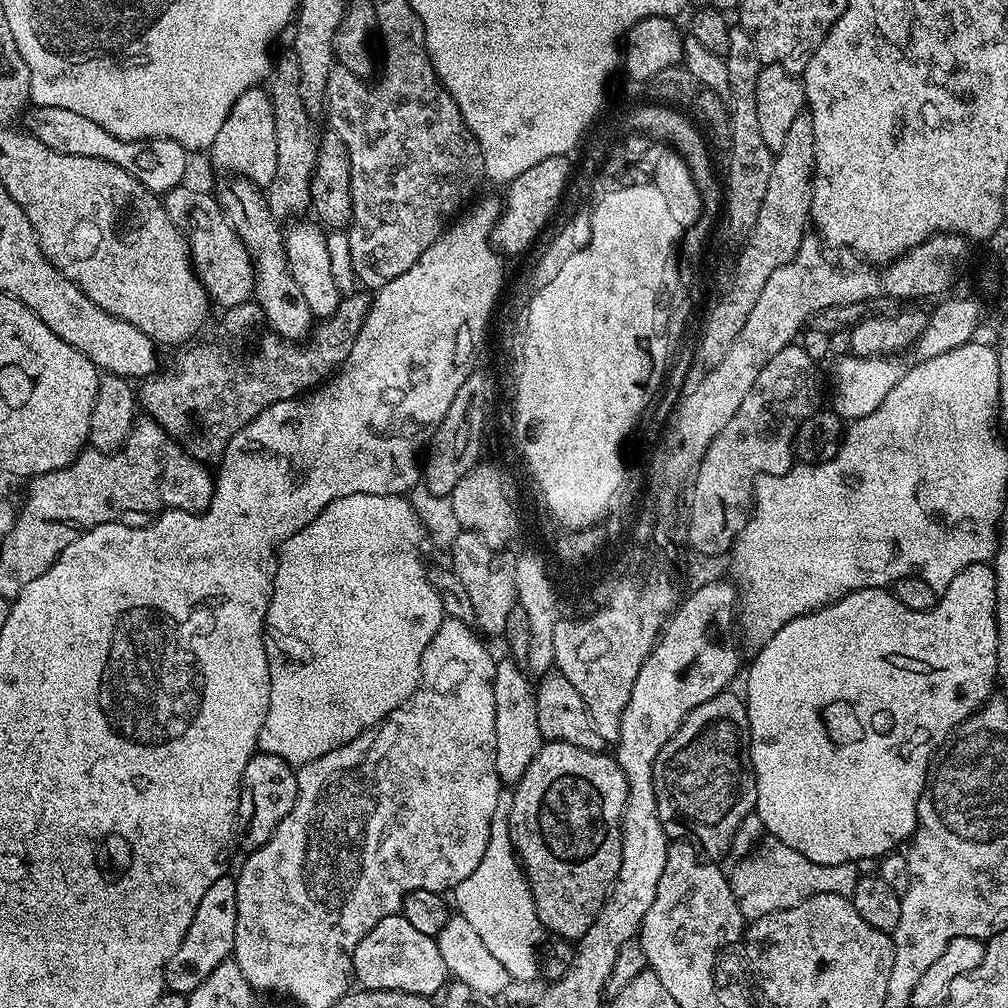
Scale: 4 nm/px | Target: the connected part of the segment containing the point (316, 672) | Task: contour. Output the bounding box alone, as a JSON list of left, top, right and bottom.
[259,494,444,766]

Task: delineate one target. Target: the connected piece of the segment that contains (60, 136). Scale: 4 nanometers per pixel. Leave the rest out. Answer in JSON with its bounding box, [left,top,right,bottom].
[27,107,187,194]

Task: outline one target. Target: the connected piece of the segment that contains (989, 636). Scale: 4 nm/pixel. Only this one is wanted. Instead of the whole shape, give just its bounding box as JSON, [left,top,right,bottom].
[746,562,997,864]

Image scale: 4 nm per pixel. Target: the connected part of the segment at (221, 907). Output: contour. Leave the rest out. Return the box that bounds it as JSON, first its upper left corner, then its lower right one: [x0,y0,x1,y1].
[164,874,238,994]

